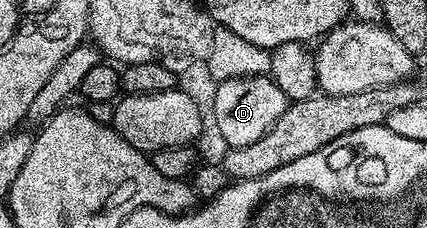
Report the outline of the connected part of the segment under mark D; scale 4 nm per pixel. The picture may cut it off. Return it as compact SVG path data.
M268 75L244 76L225 80L215 89L215 128L227 148L241 148L257 142L285 114L289 103L275 81Z

